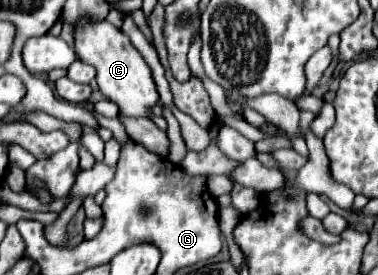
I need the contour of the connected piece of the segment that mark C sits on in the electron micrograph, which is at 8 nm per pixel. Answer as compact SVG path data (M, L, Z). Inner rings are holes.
M80 20L74 28L74 42L76 42L76 56L82 62L88 62L96 68L96 82L100 92L118 106L118 114L122 118L150 118L154 106L158 104L160 96L156 84L152 80L150 68L140 56L140 52L130 44L128 36L124 36L116 26L110 22L90 24L88 20Z

